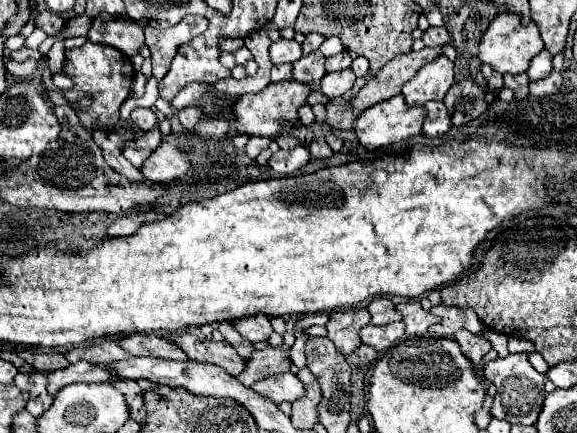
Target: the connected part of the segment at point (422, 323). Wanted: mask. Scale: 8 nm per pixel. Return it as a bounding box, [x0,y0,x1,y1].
[398,302,438,336]

